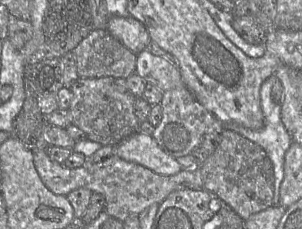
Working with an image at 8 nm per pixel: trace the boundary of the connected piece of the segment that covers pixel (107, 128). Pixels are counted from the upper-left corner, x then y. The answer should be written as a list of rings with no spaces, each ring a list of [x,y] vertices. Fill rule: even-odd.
[[[114,77],[78,78],[70,88],[72,100],[69,111],[72,125],[81,129],[90,141],[102,146],[116,146],[138,131],[139,122],[134,112],[137,99],[127,86],[126,79]]]

